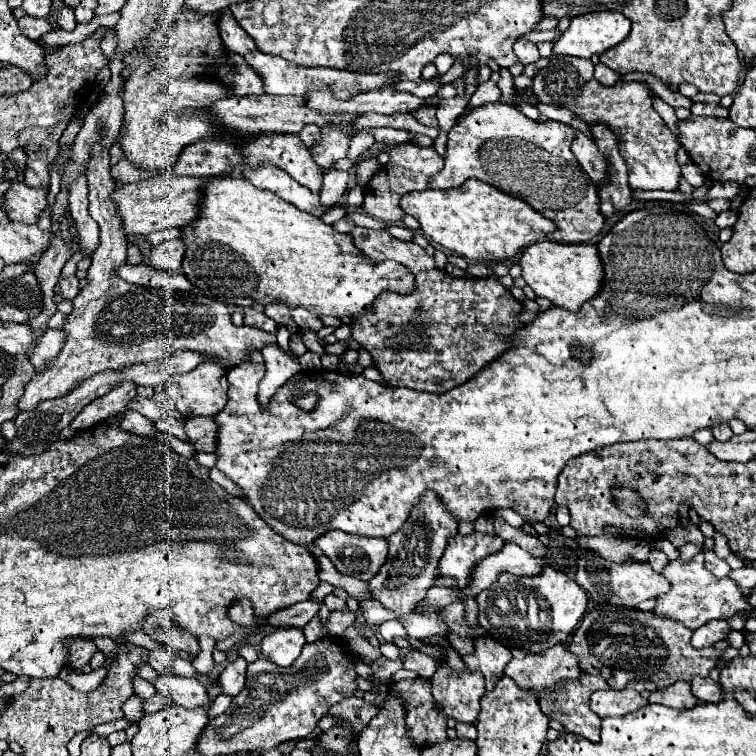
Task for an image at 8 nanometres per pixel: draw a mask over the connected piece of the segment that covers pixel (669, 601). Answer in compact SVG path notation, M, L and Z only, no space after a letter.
M697 553L689 563L671 561L663 569L663 575L671 581L673 587L663 597L657 597L657 607L653 609L653 613L663 615L663 617L673 617L673 619L681 621L683 625L687 625L689 629L699 629L701 625L705 625L713 619L729 619L741 611L745 611L745 613L753 611L747 597L737 587L737 583L733 583L733 579L729 579L729 577L717 579L715 575L711 575L705 569L703 553Z

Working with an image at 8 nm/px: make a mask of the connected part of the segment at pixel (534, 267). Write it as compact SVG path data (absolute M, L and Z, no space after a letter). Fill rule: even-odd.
M553 241L535 243L523 249L519 265L523 269L523 279L535 291L535 295L547 297L553 305L565 307L573 313L577 313L585 301L599 295L601 279L605 277L595 243L587 243L587 245L581 243L569 245L569 243L553 243Z

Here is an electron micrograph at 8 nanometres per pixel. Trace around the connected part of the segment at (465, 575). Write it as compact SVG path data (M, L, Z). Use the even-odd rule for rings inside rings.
M477 531L469 535L451 535L439 563L439 573L455 577L455 581L463 587L469 583L473 565L479 559L497 553L503 545L505 541L499 535L481 535Z

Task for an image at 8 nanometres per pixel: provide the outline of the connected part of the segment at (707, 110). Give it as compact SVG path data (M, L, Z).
M693 103L691 113L707 117L729 117L729 109L723 109L717 103Z

